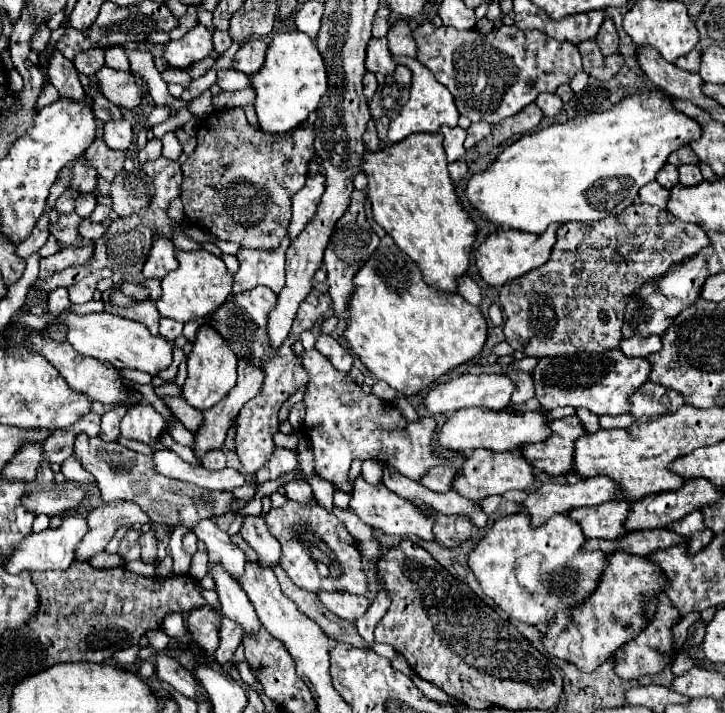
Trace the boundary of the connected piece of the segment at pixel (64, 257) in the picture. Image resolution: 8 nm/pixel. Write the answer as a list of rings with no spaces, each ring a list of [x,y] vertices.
[[[87,245],[87,247],[61,247],[61,251],[57,251],[55,255],[41,259],[39,279],[47,279],[55,271],[63,271],[67,267],[79,267],[91,255],[93,255],[93,245]]]

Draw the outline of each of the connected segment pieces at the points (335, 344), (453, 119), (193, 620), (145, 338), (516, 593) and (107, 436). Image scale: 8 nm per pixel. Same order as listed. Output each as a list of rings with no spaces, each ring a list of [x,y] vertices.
[[[319,335],[317,343],[315,343],[315,349],[321,351],[331,361],[331,365],[339,371],[349,371],[353,367],[351,353],[331,335]]]
[[[411,59],[411,63],[407,63],[407,67],[413,71],[411,97],[405,103],[405,107],[401,109],[399,117],[391,121],[391,125],[389,125],[389,141],[399,143],[405,137],[415,135],[415,133],[437,133],[443,125],[457,127],[459,111],[455,107],[455,101],[453,101],[453,95],[449,93],[449,89],[445,85],[441,85],[433,77],[433,73],[425,65],[421,65],[417,59]]]
[[[205,605],[201,609],[193,609],[193,613],[189,613],[187,627],[193,633],[193,639],[205,651],[215,651],[217,649],[221,617],[209,605]]]
[[[59,287],[47,295],[48,313],[59,316],[58,323],[67,325],[67,341],[77,349],[81,355],[95,357],[99,361],[107,361],[115,365],[117,369],[139,369],[149,375],[159,375],[163,369],[167,369],[173,361],[173,343],[167,341],[161,335],[151,335],[149,329],[139,321],[129,321],[123,317],[113,317],[113,314],[94,312],[78,316],[65,310],[69,305],[69,295],[65,287]]]
[[[513,513],[497,519],[487,535],[477,543],[477,547],[469,555],[469,567],[479,579],[485,595],[491,597],[509,617],[533,625],[545,633],[559,611],[571,611],[595,593],[601,575],[609,565],[609,555],[605,555],[603,551],[585,551],[583,541],[585,535],[581,531],[581,525],[567,513],[551,517],[539,527],[531,525],[531,517],[527,513]]]
[[[117,405],[115,409],[107,411],[103,417],[101,417],[101,431],[99,431],[99,437],[103,441],[117,441],[121,435],[119,435],[119,423],[121,419],[125,417],[127,413],[127,407],[125,405]]]

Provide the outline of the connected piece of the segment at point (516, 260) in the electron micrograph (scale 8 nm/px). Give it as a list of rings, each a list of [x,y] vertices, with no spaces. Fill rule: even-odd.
[[[549,225],[547,231],[535,235],[535,233],[525,233],[525,231],[517,231],[517,229],[499,229],[495,233],[491,233],[475,251],[475,263],[479,267],[479,275],[489,283],[489,285],[503,285],[515,277],[525,275],[531,269],[541,267],[543,263],[549,261],[551,257],[551,249],[557,241],[557,229],[561,225]]]

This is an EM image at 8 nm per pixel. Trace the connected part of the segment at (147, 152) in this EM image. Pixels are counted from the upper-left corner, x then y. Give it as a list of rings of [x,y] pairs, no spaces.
[[[157,137],[151,139],[151,141],[145,145],[145,149],[141,149],[141,151],[137,153],[139,163],[143,163],[143,161],[147,161],[147,159],[157,159],[157,157],[161,157],[161,149],[163,149],[161,141],[159,141]]]

